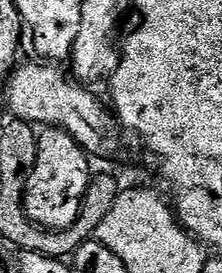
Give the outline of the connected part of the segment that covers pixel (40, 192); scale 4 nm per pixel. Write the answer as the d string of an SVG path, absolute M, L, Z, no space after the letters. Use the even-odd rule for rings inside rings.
M45 127L39 133L36 145L38 154L34 170L26 182L24 191L24 213L39 228L46 228L49 232L61 232L74 226L80 213L90 183L90 175L88 176L90 157L79 142L63 128Z

